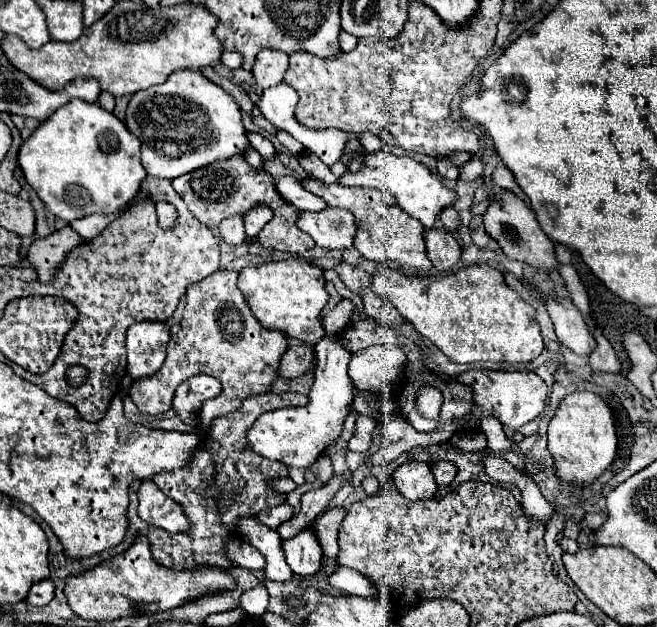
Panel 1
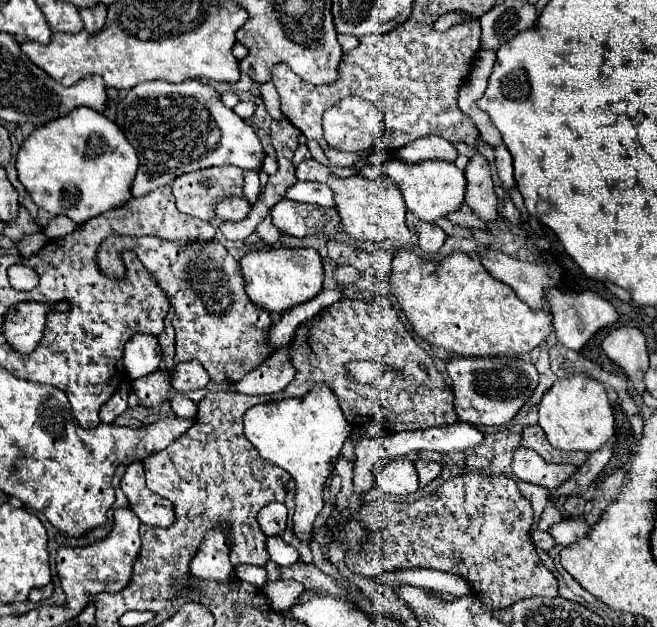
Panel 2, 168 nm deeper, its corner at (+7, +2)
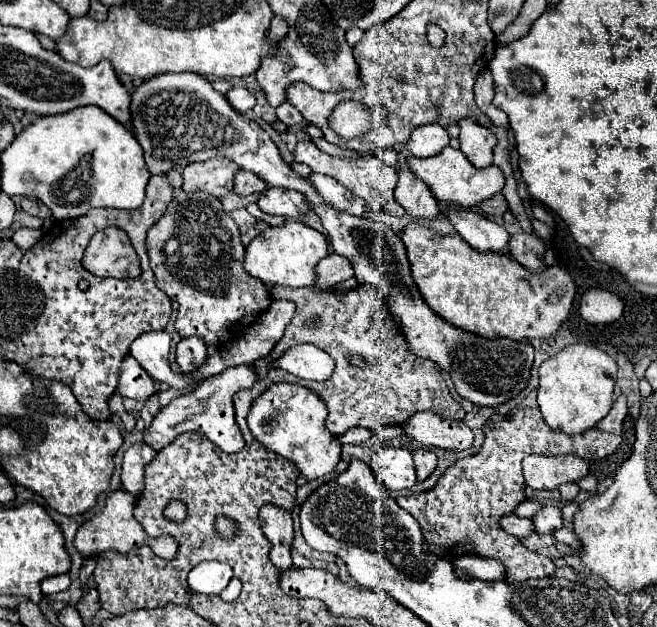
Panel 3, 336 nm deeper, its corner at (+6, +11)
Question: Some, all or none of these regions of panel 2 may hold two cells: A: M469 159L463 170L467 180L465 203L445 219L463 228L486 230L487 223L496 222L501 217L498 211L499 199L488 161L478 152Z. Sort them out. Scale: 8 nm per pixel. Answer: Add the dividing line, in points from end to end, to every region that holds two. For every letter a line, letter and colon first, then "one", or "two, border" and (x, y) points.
A: two, border (465, 201), (481, 219), (487, 222)

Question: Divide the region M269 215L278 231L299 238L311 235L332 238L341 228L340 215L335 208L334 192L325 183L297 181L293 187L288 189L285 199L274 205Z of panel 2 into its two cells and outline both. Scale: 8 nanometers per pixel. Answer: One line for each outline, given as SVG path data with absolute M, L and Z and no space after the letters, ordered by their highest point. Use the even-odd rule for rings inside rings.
M297 181L288 189L285 198L320 207L335 208L334 192L325 183Z
M282 199L269 212L272 223L281 233L306 238L323 235L332 238L341 228L336 208Z

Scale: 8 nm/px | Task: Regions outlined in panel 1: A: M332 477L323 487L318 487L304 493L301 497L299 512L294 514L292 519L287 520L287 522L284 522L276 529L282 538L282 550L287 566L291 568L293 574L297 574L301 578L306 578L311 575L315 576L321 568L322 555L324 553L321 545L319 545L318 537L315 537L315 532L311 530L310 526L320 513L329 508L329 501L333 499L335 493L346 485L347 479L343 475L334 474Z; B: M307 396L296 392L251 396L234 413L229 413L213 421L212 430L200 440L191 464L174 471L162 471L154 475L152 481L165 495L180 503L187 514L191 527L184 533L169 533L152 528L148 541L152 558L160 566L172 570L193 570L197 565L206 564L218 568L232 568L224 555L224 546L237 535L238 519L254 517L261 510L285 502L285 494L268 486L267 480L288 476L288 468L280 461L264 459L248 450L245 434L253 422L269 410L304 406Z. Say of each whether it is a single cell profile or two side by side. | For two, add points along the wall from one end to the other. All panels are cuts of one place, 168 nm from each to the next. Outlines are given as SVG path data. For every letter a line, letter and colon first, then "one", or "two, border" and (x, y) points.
A: two, border (309, 528), (305, 527), (291, 537), (282, 540)
B: one

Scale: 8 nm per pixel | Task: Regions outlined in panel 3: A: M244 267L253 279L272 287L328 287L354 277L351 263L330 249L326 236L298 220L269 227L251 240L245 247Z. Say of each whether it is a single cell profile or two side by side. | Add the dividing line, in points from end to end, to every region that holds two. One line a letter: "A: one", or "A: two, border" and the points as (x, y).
A: two, border (331, 250), (316, 265), (316, 284)

